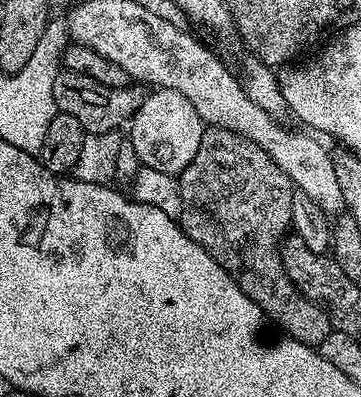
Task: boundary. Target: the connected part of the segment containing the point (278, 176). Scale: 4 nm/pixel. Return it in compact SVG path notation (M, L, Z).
M208 126L201 137L201 143L197 148L197 155L193 157L193 161L190 161L188 167L177 175L177 180L180 191L180 213L177 222L182 227L183 232L193 241L197 241L197 245L204 247L215 258L217 265L224 267L235 278L239 288L261 308L264 316L272 324L275 322L279 326L278 330L282 334L289 335L291 338L301 341L310 347L318 348L319 343L325 341L325 337L329 337L329 333L333 330L331 318L327 316L327 312L319 304L309 301L298 291L294 281L287 275L286 267L283 266L283 258L281 257L279 248L283 246L284 239L287 238L293 227L291 218L293 217L293 201L295 200L297 191L292 184L291 178L280 169L277 161L273 161L273 157L269 157L269 153L265 153L265 149L261 149L261 145L257 145L253 141L249 141L245 137L241 137L224 127Z

